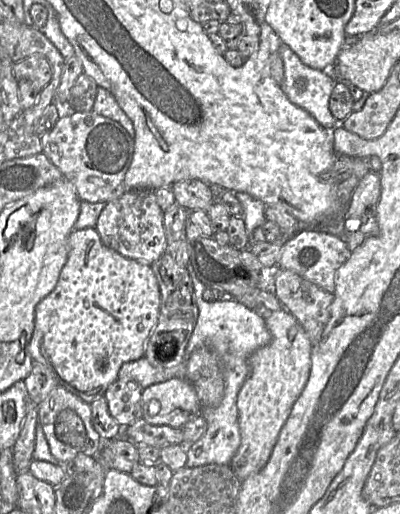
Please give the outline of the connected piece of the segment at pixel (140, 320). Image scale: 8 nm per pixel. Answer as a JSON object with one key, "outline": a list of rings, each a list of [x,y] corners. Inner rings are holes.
{"outline":[[[95,228],[73,230],[69,236],[68,258],[63,266],[55,288],[44,297],[35,308],[34,331],[29,344],[29,352],[34,364],[42,364],[53,374],[57,386],[91,403],[102,396],[110,384],[118,380],[118,373],[123,364],[136,361],[144,357],[145,344],[152,330],[156,326],[160,312],[161,295],[159,285],[150,265],[126,258],[118,252],[108,248],[101,240]]]}

